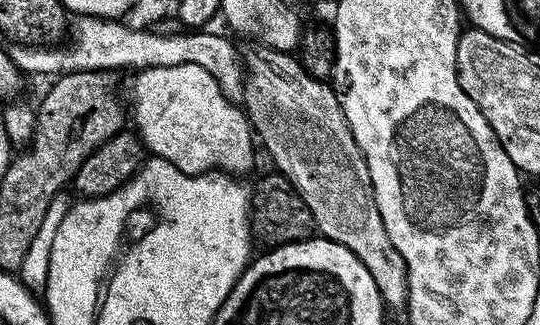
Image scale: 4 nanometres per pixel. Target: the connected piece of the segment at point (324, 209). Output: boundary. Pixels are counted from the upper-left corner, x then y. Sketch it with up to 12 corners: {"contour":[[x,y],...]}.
{"contour":[[243,52],[243,111],[314,229],[409,295],[337,93]]}

